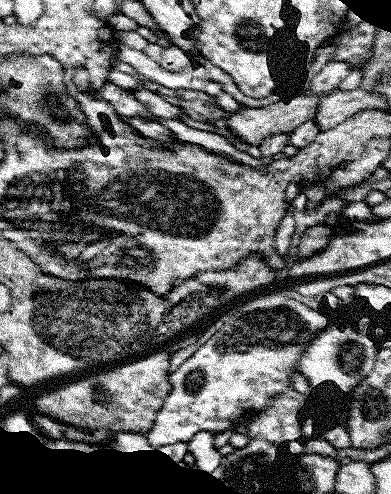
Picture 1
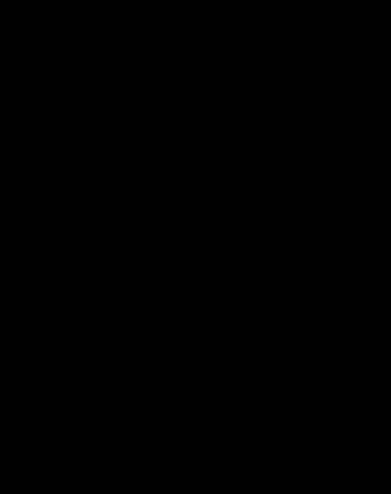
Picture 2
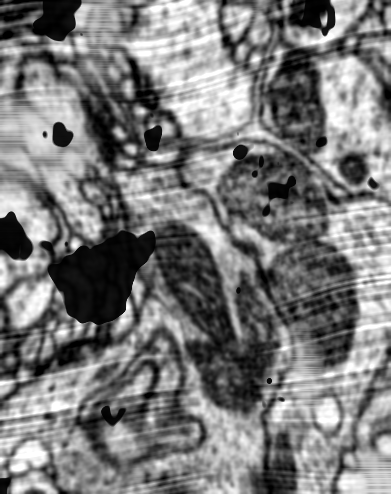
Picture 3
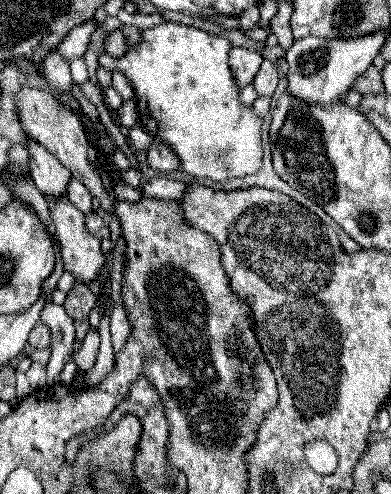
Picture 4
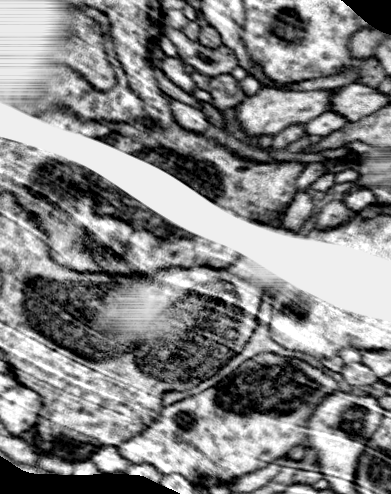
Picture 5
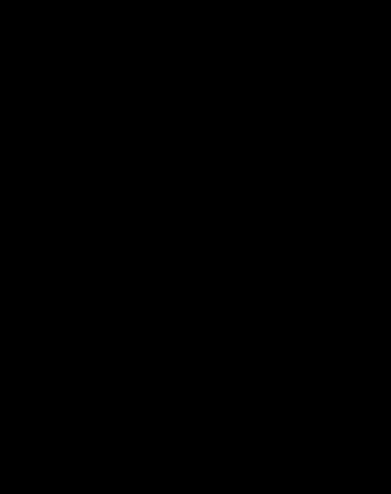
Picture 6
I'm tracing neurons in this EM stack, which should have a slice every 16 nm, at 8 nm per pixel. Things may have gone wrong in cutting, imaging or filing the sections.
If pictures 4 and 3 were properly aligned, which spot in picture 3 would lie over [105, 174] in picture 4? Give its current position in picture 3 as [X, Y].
[102, 146]

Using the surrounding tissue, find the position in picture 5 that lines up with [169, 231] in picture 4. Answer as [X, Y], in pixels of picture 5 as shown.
[255, 208]

